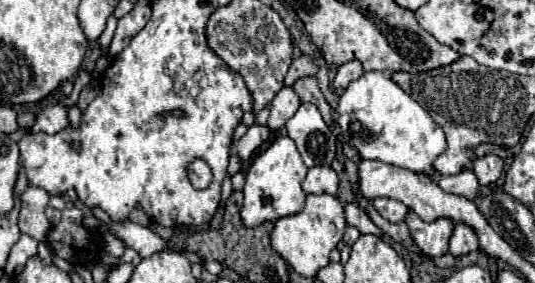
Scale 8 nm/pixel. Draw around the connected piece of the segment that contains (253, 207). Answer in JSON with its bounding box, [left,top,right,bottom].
[241,136,307,226]

